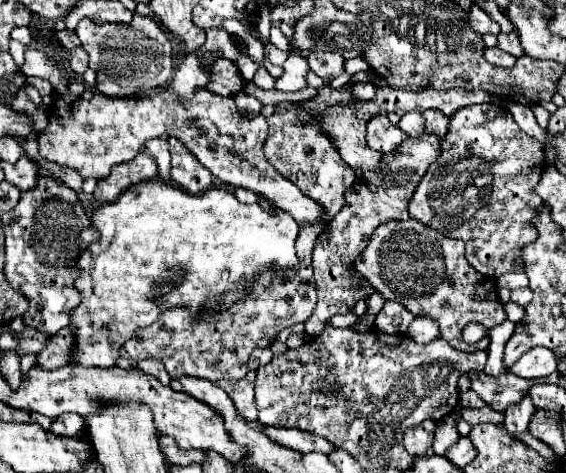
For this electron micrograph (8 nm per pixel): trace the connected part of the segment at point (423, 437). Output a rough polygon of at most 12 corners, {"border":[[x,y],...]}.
{"border":[[436,423],[406,429],[406,451],[424,457],[432,447]]}

